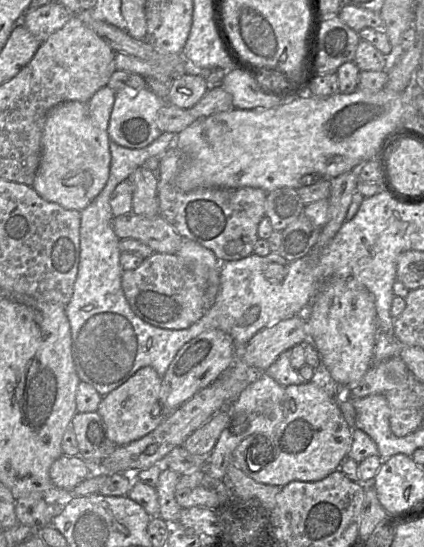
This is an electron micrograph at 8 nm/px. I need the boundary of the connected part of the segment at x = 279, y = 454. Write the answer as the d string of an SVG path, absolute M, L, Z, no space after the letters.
M313 381L285 387L287 415L275 428L272 439L252 434L233 452L233 462L256 482L285 486L292 481L313 482L340 468L353 443L348 425L333 396Z

